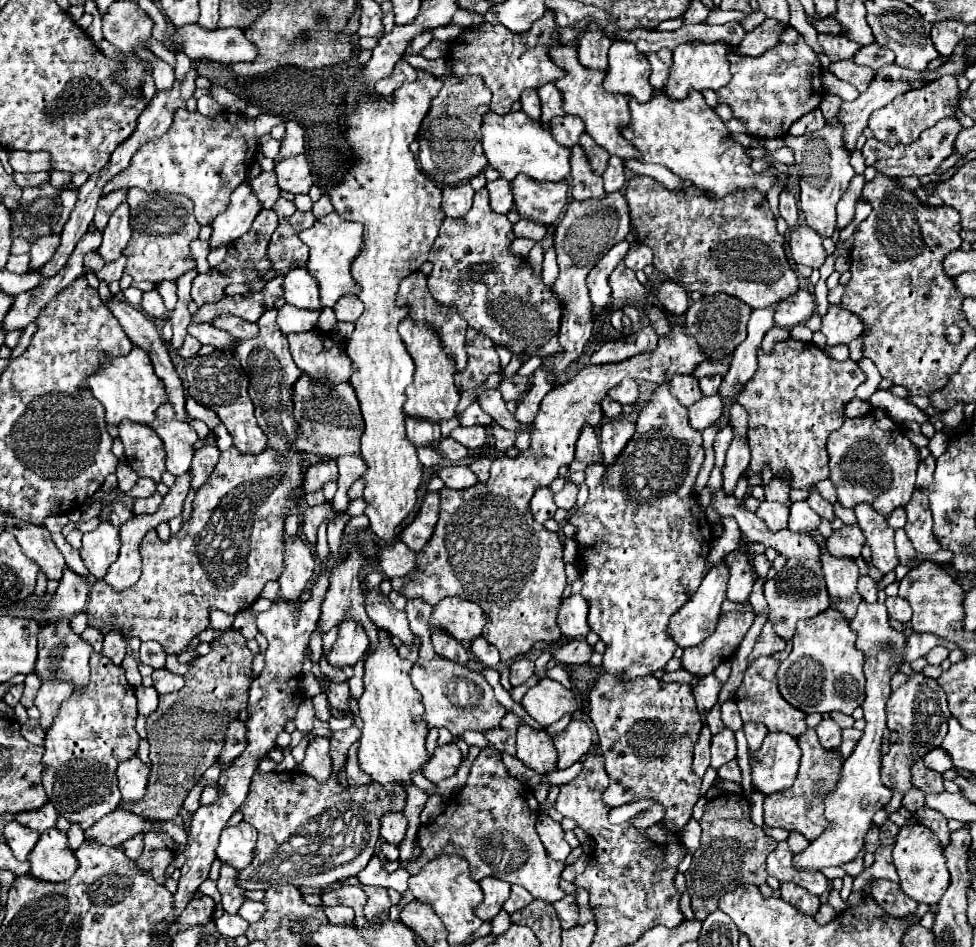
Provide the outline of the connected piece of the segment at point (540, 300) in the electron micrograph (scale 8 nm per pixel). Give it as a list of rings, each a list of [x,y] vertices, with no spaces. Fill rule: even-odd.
[[[481,188],[475,192],[473,208],[463,218],[445,218],[437,240],[433,242],[433,248],[429,252],[429,262],[433,264],[433,272],[427,276],[429,292],[435,300],[441,304],[455,304],[459,314],[469,322],[471,328],[477,332],[483,332],[487,338],[491,338],[497,346],[505,346],[511,350],[511,354],[527,354],[525,360],[531,356],[539,356],[545,360],[551,356],[551,352],[559,352],[559,316],[563,314],[563,308],[559,308],[559,300],[555,300],[555,292],[543,282],[541,276],[533,274],[531,264],[525,258],[517,258],[511,252],[511,240],[515,240],[511,232],[513,224],[507,220],[507,216],[497,214],[489,206],[489,192],[487,188]],[[475,264],[489,264],[491,268],[479,276],[467,272],[467,268],[475,268]]]

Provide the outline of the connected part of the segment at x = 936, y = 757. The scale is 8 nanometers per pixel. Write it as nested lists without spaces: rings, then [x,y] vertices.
[[[935,748],[935,750],[931,750],[927,756],[923,756],[923,764],[925,764],[927,768],[931,768],[933,772],[939,772],[939,774],[943,774],[943,772],[947,772],[947,770],[953,768],[951,758],[949,758],[947,752],[943,752],[941,748]]]

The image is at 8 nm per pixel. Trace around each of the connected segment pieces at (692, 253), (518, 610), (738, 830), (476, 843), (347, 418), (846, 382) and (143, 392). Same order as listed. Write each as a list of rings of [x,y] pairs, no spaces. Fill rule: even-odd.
[[[635,176],[625,188],[625,198],[631,208],[631,226],[641,244],[653,250],[653,266],[665,274],[665,278],[681,284],[687,292],[731,294],[751,308],[767,308],[799,290],[797,274],[791,270],[785,258],[785,238],[775,228],[775,216],[767,206],[767,198],[759,192],[747,192],[747,196],[727,196],[723,200],[707,200],[707,192],[689,186],[685,190],[671,192],[663,184],[647,176]]]
[[[673,324],[671,338],[659,342],[655,352],[643,352],[623,362],[615,364],[599,364],[599,366],[585,366],[571,382],[553,388],[541,402],[541,408],[535,416],[535,430],[531,432],[531,448],[521,452],[517,458],[497,458],[491,466],[491,476],[485,484],[475,484],[467,490],[449,490],[443,488],[441,496],[441,512],[435,526],[431,540],[419,550],[423,556],[423,572],[413,572],[411,576],[393,578],[393,590],[405,592],[405,598],[423,598],[427,604],[435,606],[445,596],[459,596],[471,600],[481,606],[487,616],[487,624],[481,636],[499,648],[501,662],[511,662],[517,656],[523,656],[531,650],[537,640],[559,640],[561,630],[557,626],[557,608],[561,604],[561,596],[565,590],[565,562],[563,562],[563,544],[555,532],[537,524],[529,510],[529,500],[539,486],[549,486],[561,466],[569,466],[575,456],[575,442],[579,432],[585,426],[599,426],[603,420],[601,400],[607,392],[619,384],[623,378],[631,380],[647,380],[655,384],[663,384],[671,380],[675,374],[689,374],[693,368],[703,362],[703,352],[685,334],[683,324]]]
[[[719,794],[709,800],[699,824],[703,828],[701,846],[695,850],[693,864],[685,872],[685,878],[695,920],[703,922],[717,909],[717,898],[723,896],[723,892],[731,892],[739,884],[765,884],[765,860],[777,842],[749,820],[749,798],[745,794]],[[721,862],[727,862],[727,866],[721,866]]]
[[[485,748],[473,760],[465,786],[449,798],[445,812],[441,812],[431,824],[419,828],[417,840],[423,852],[407,866],[407,872],[419,872],[425,862],[441,852],[459,854],[469,862],[473,880],[479,882],[493,876],[525,888],[535,900],[553,904],[565,896],[559,888],[559,878],[565,866],[563,862],[555,862],[547,856],[539,834],[535,832],[537,816],[539,802],[531,788],[509,776],[499,754]]]
[[[301,374],[299,382],[293,388],[293,412],[303,430],[299,440],[291,440],[291,448],[297,452],[311,452],[317,456],[339,458],[347,454],[359,454],[359,438],[363,434],[363,416],[359,410],[359,400],[349,382],[335,384],[335,388],[327,388],[327,384],[315,384],[311,376]]]
[[[785,340],[775,344],[775,348],[767,354],[759,348],[759,366],[755,376],[747,382],[745,390],[739,396],[739,404],[749,414],[749,430],[747,442],[751,448],[751,464],[753,472],[761,472],[767,464],[773,476],[783,480],[791,480],[791,488],[805,488],[809,484],[817,484],[829,478],[829,456],[825,450],[827,436],[841,428],[843,424],[843,408],[845,404],[855,398],[855,388],[865,380],[863,370],[853,360],[833,360],[813,342],[799,342],[799,340]]]
[[[135,346],[123,358],[101,356],[99,370],[91,378],[87,378],[87,384],[93,392],[93,396],[105,406],[105,414],[107,414],[109,424],[119,424],[123,418],[129,418],[139,424],[149,424],[155,420],[155,410],[163,402],[167,402],[165,386],[155,376],[149,356],[141,348],[135,348]]]

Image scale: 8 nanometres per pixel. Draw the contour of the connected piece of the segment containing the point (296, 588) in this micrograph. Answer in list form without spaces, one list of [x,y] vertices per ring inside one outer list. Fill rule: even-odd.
[[[283,536],[285,544],[285,560],[283,572],[279,574],[281,594],[289,602],[299,602],[301,592],[314,577],[315,559],[309,546],[301,540],[301,536]]]

